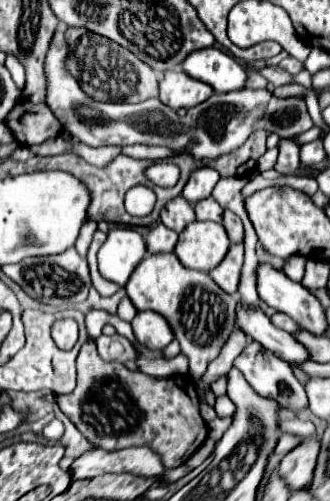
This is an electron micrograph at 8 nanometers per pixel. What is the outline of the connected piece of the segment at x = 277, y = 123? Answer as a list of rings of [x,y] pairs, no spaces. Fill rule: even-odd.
[[[61,23],[55,29],[51,39],[47,57],[45,57],[45,77],[47,77],[47,97],[45,103],[53,111],[53,115],[61,121],[65,131],[71,133],[73,139],[91,145],[133,145],[133,143],[147,143],[147,145],[165,145],[175,151],[189,151],[193,157],[217,157],[229,153],[245,139],[257,131],[265,129],[267,133],[277,133],[281,139],[295,137],[303,131],[313,127],[313,121],[307,113],[307,105],[303,99],[287,97],[277,99],[265,89],[239,89],[229,93],[213,93],[205,103],[189,109],[185,117],[179,117],[173,109],[165,107],[159,99],[147,99],[145,103],[125,105],[125,103],[97,103],[85,91],[81,91],[79,83],[71,77],[65,67],[65,59],[69,47],[65,43],[65,25]]]

